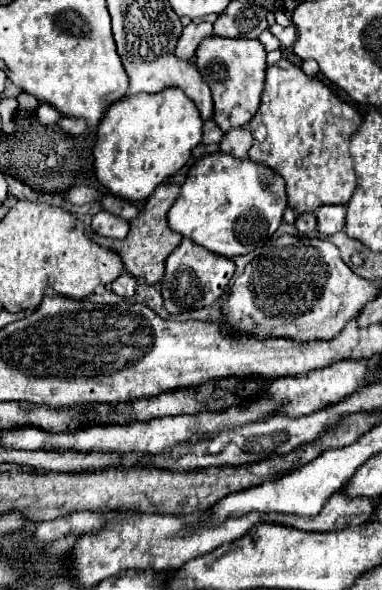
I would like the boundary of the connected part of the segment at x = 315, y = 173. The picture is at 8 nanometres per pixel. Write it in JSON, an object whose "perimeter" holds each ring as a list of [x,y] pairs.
{"perimeter":[[[279,60],[275,66],[267,68],[261,106],[249,126],[254,138],[249,158],[273,168],[279,176],[285,178],[289,206],[297,214],[315,212],[325,204],[349,202],[349,198],[355,192],[355,172],[353,172],[353,158],[349,154],[349,142],[353,138],[353,132],[357,132],[361,126],[361,116],[353,106],[339,100],[329,86],[325,86],[317,78],[303,74],[303,70],[297,68],[295,64]]]}

